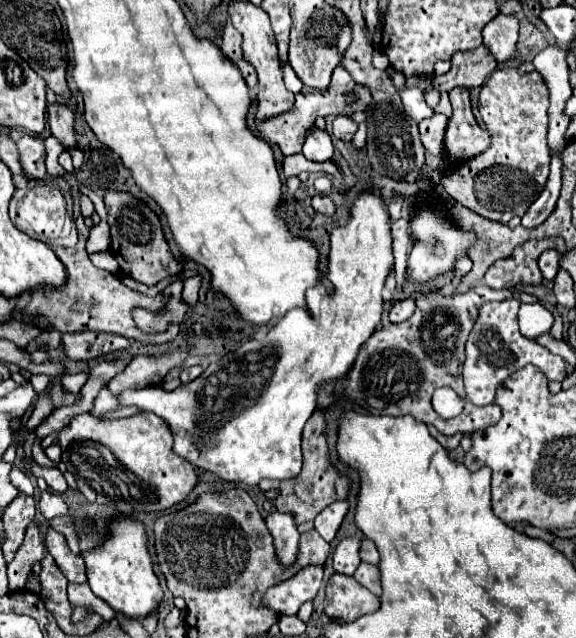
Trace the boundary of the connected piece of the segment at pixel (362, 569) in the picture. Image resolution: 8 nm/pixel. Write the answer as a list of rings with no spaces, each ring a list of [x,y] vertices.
[[[361,563],[353,575],[363,587],[367,587],[371,593],[375,593],[377,597],[381,595],[381,583],[379,583],[379,573],[377,573],[377,567],[371,565],[371,563]]]

